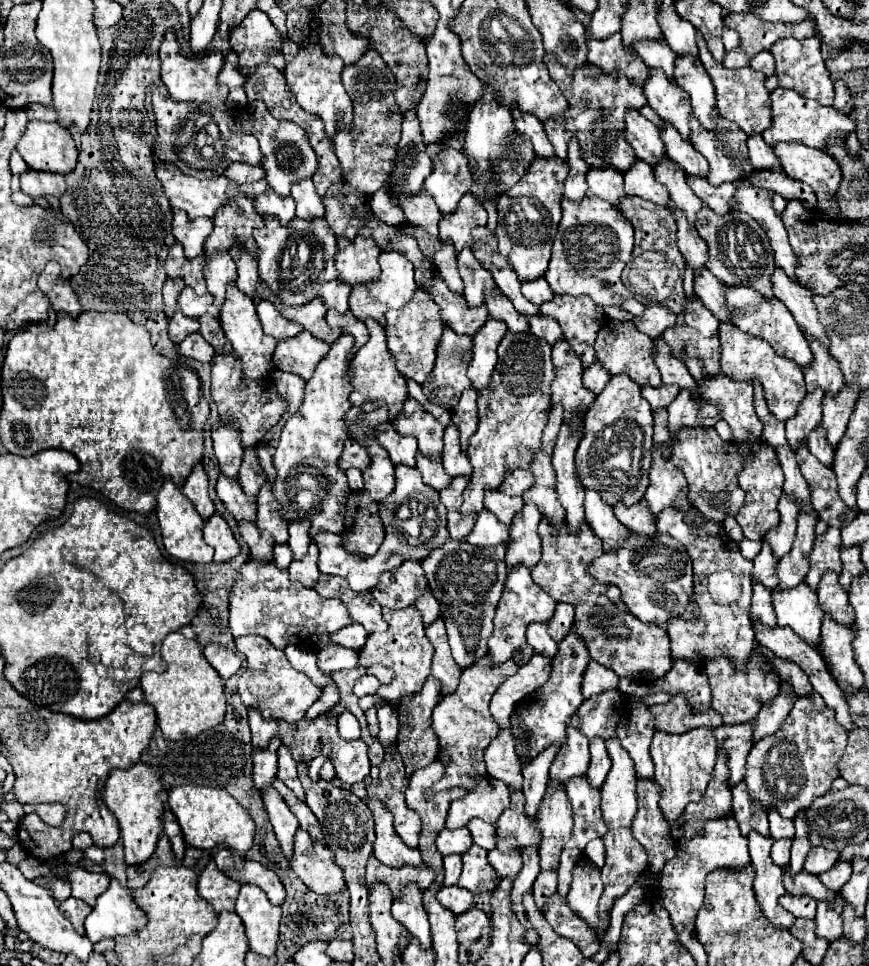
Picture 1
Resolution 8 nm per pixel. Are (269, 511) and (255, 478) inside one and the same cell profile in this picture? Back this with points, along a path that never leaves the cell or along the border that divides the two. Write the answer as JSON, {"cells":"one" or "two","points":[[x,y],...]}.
{"cells":"two","points":[[255,500],[257,499],[257,496],[259,495],[259,492],[261,491],[263,484],[266,484],[268,481]]}

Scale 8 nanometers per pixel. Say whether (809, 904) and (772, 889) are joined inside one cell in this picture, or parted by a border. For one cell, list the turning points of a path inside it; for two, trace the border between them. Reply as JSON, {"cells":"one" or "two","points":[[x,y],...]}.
{"cells":"two","points":[[786,893],[784,896],[781,896],[779,904],[781,904],[781,906],[787,912],[790,912],[795,919]]}

